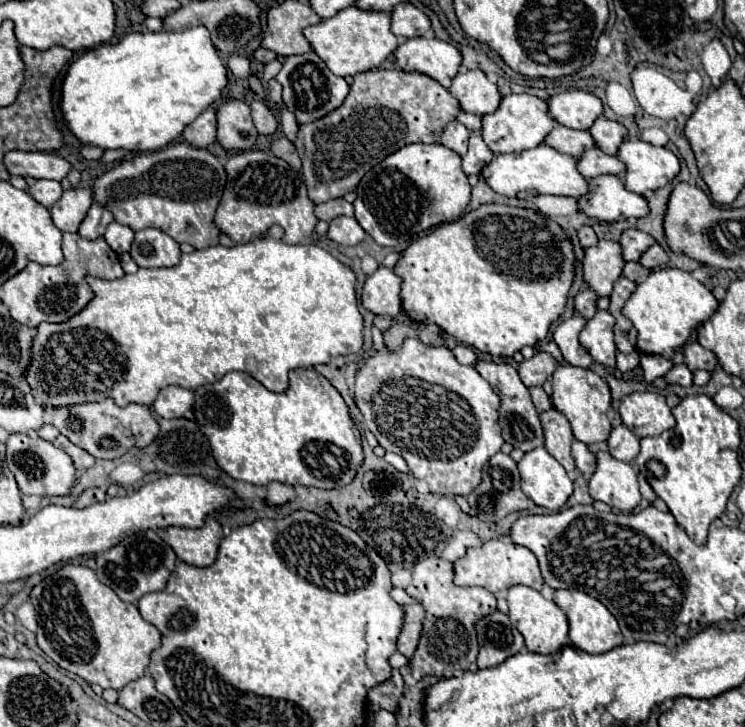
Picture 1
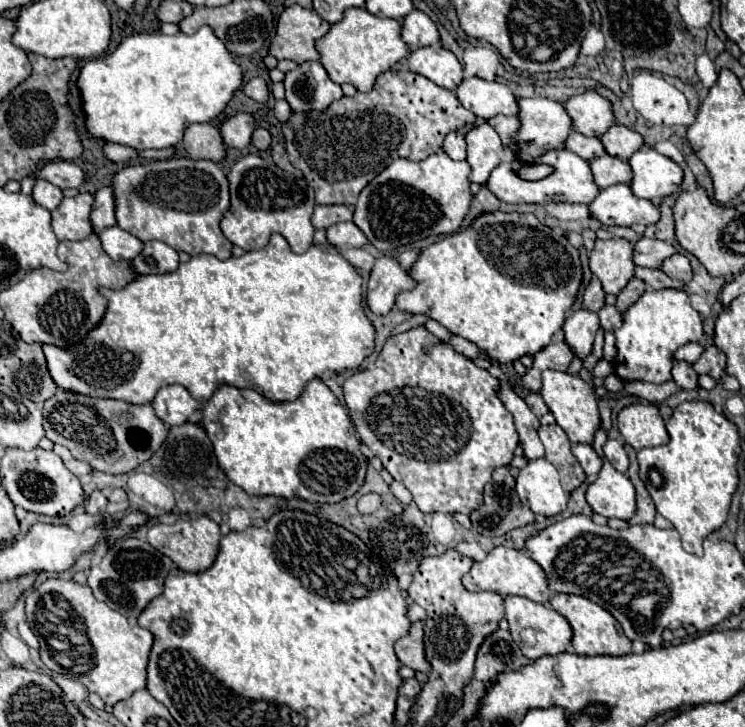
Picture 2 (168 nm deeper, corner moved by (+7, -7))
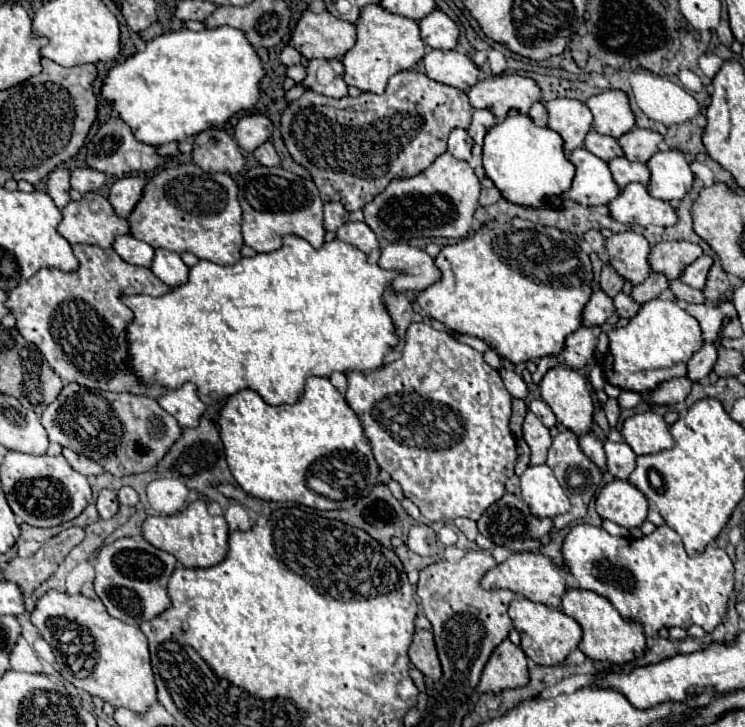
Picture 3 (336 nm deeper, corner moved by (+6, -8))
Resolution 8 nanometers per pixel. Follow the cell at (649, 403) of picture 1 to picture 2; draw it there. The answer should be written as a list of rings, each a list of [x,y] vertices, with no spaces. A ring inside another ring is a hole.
[[[630,404],[618,414],[618,430],[634,450],[668,442],[664,420],[654,404]]]

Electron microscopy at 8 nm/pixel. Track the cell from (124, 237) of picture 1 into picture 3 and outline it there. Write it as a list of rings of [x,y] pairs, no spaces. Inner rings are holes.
[[[121,235],[115,239],[113,249],[131,265],[139,265],[139,267],[149,267],[153,263],[153,247],[135,239],[133,235]]]

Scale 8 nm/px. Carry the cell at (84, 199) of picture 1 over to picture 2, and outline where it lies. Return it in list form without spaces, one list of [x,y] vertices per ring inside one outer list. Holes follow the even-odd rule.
[[[78,194],[64,198],[62,204],[52,210],[52,230],[58,240],[82,240],[92,232],[90,208],[94,198],[90,194]]]

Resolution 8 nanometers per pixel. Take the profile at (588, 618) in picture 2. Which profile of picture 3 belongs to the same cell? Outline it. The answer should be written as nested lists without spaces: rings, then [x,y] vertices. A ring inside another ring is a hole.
[[[569,589],[563,597],[563,611],[573,617],[583,627],[583,639],[579,643],[579,649],[599,661],[609,661],[615,665],[623,665],[629,661],[635,661],[645,655],[647,651],[647,639],[643,625],[637,621],[627,621],[619,615],[619,611],[611,605],[611,601],[599,593],[587,591],[587,589]]]

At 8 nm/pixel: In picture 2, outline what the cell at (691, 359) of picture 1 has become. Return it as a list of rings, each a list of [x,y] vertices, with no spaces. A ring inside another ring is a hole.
[[[706,346],[700,358],[692,364],[692,368],[696,374],[708,374],[714,380],[720,380],[726,376],[724,364],[726,364],[726,356],[716,346]]]

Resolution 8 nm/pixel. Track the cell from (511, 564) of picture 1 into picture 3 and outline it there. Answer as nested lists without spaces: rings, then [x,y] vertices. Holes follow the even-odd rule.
[[[513,553],[507,557],[507,561],[499,563],[495,569],[491,569],[483,579],[481,579],[483,589],[509,589],[517,595],[527,597],[529,601],[543,603],[549,607],[559,609],[561,607],[561,597],[567,591],[565,579],[559,571],[559,567],[553,563],[551,557],[543,553]]]

